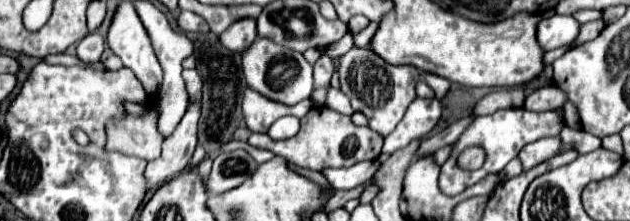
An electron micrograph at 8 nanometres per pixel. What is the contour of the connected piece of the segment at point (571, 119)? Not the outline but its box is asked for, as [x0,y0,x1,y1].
[563,103,582,130]

